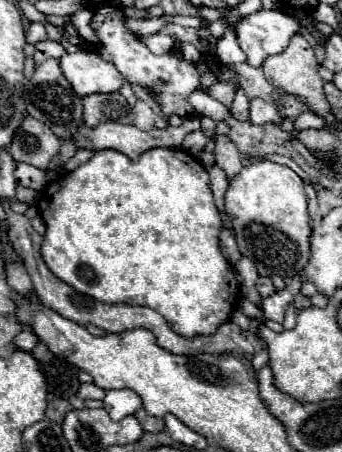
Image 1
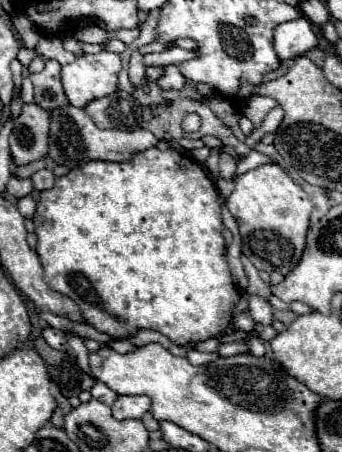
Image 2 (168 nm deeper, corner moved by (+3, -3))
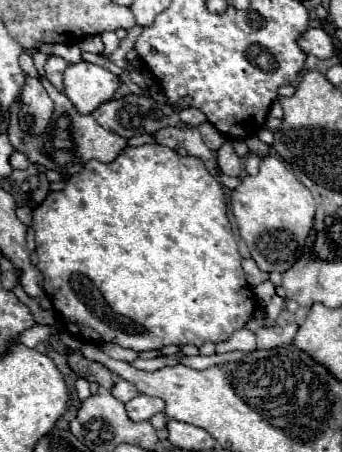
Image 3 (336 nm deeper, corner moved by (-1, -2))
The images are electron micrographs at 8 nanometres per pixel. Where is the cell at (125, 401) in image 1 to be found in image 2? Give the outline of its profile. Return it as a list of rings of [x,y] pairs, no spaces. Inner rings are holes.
[[[144,395],[138,397],[118,397],[112,405],[114,419],[140,419],[150,409],[150,399]]]

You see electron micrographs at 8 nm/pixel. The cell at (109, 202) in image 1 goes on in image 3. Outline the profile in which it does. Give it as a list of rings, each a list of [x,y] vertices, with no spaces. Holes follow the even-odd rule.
[[[144,144],[138,148],[126,148],[118,158],[110,164],[102,164],[98,160],[90,160],[80,174],[70,176],[64,190],[50,192],[44,202],[34,210],[32,228],[36,234],[36,254],[38,254],[38,270],[42,274],[42,288],[50,296],[54,308],[60,312],[66,330],[82,342],[114,342],[122,348],[130,348],[136,352],[164,348],[168,344],[192,344],[202,346],[204,342],[224,342],[236,330],[244,328],[250,316],[256,310],[254,294],[246,282],[242,270],[242,256],[238,254],[236,238],[232,234],[226,210],[226,198],[216,176],[204,166],[202,160],[194,156],[182,158],[176,150],[170,150],[160,144]]]

